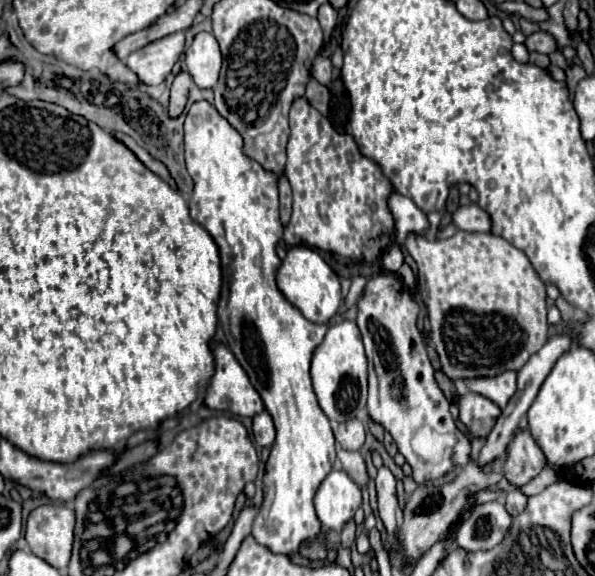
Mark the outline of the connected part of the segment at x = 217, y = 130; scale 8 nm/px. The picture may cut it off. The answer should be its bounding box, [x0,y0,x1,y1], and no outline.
[185,102,335,554]

